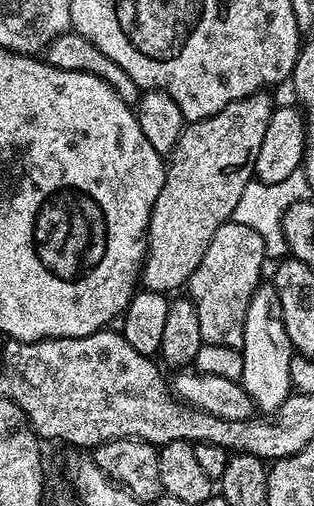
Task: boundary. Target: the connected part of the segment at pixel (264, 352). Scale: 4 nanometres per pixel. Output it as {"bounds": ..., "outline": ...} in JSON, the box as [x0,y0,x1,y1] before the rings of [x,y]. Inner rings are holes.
{"bounds":[239,283,295,414],"outline":[[[272,283],[258,285],[251,295],[251,303],[247,307],[247,319],[243,323],[243,343],[240,351],[243,355],[243,375],[239,378],[241,385],[262,414],[276,413],[277,409],[289,398],[293,389],[291,359],[295,356],[295,350],[287,335],[287,327],[283,323],[283,307],[279,303],[279,295]]]}

